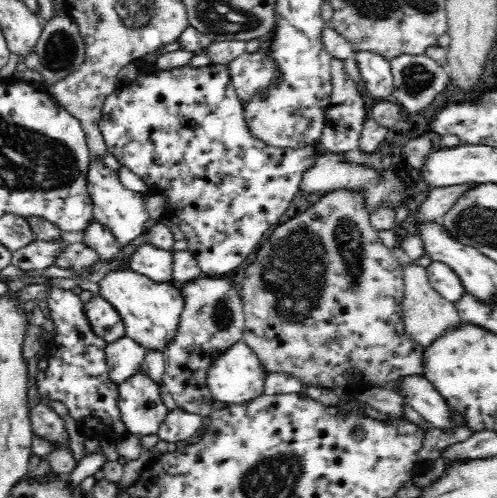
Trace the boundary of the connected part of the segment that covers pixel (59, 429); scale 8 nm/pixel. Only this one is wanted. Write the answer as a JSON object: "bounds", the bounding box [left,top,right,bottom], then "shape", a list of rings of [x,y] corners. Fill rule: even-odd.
{"bounds":[31,403,68,446],"shape":[[[38,403],[31,408],[32,430],[35,436],[53,440],[59,446],[68,445],[68,432],[64,420],[48,405]]]}

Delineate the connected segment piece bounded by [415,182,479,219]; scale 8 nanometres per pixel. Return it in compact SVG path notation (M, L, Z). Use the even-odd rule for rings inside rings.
M464 182L444 188L432 188L420 206L416 218L443 218L443 216L463 197L465 192L472 190L477 182Z

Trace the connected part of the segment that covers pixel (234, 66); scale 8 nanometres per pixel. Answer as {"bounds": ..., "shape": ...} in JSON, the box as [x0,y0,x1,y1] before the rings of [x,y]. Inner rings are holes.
{"bounds":[227,50,283,102],"shape":[[[270,50],[246,53],[227,64],[237,94],[244,102],[264,98],[270,90],[283,84],[283,67]]]}

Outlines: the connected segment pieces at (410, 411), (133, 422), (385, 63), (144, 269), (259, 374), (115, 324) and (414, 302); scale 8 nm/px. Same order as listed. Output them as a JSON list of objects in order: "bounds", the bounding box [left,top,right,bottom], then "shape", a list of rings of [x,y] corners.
[{"bounds":[404,402,474,462],"shape":[[[405,402],[404,417],[423,429],[422,445],[416,454],[418,462],[426,459],[436,460],[442,455],[444,448],[467,440],[474,433],[472,428],[467,426],[467,424],[462,426],[462,428],[454,428],[454,432],[452,430],[444,431],[440,430],[440,428],[434,428],[412,406]]]},{"bounds":[119,371,170,434],"shape":[[[141,371],[119,384],[119,407],[129,433],[157,434],[170,410],[162,402],[161,382],[152,380]]]},{"bounds":[353,51,392,102],"shape":[[[356,51],[353,58],[358,62],[362,76],[361,86],[372,102],[392,99],[391,63],[386,58],[367,51]]]},{"bounds":[128,241,173,283],"shape":[[[137,241],[134,247],[134,253],[128,260],[129,268],[156,282],[170,283],[173,268],[171,252],[149,242]]]},{"bounds":[205,341,267,405],"shape":[[[238,341],[212,356],[212,362],[206,370],[205,381],[216,401],[225,405],[240,404],[263,394],[264,378],[267,373],[256,353],[246,343]]]},{"bounds":[85,295,125,343],"shape":[[[93,295],[85,303],[85,311],[92,330],[107,343],[125,335],[125,324],[120,313],[100,295]]]},{"bounds":[402,262,463,347],"shape":[[[416,262],[403,266],[403,279],[405,286],[402,311],[403,330],[416,342],[424,347],[430,346],[436,339],[463,324],[455,303],[442,298],[430,284],[426,268]]]}]

